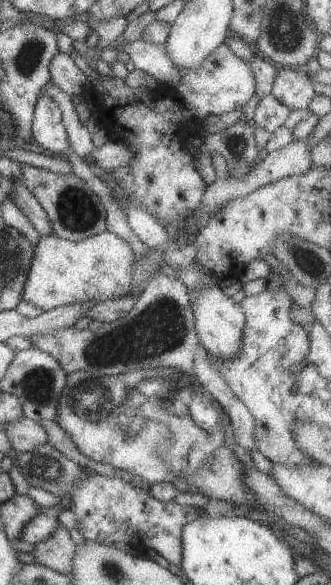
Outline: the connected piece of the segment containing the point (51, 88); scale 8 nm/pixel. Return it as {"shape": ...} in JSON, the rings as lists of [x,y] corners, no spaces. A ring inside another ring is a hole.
{"shape":[[[51,81],[41,90],[42,94],[50,94],[50,97],[53,97],[59,103],[69,137],[69,145],[74,149],[75,153],[87,162],[89,153],[95,147],[92,144],[92,134],[86,126],[82,125],[78,114],[76,114],[75,102],[72,97],[57,85],[52,84]]]}

